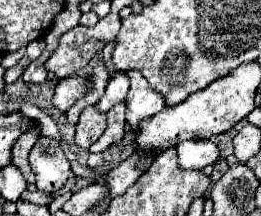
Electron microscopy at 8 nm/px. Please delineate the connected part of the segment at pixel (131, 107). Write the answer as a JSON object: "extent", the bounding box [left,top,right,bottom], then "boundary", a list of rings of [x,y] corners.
{"extent":[126,70,166,132],"boundary":[[[130,70],[126,74],[132,80],[132,86],[130,86],[128,96],[126,96],[126,106],[128,106],[126,120],[130,122],[130,128],[134,132],[138,132],[142,120],[146,120],[146,118],[150,118],[156,112],[166,108],[164,96],[160,92],[156,92],[138,70]]]}

